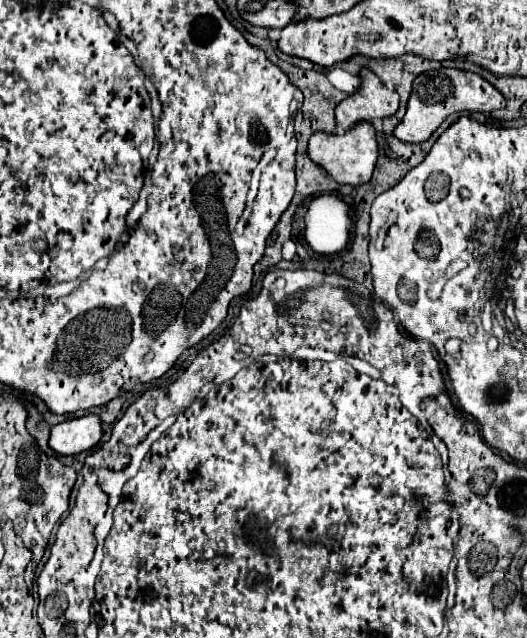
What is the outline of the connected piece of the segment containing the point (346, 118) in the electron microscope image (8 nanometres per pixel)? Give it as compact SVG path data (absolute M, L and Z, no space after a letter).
M363 68L359 72L359 78L361 78L359 90L349 94L335 108L337 124L345 130L359 120L393 116L399 108L397 92L387 90L385 84L379 80L379 76L373 74L369 68Z

